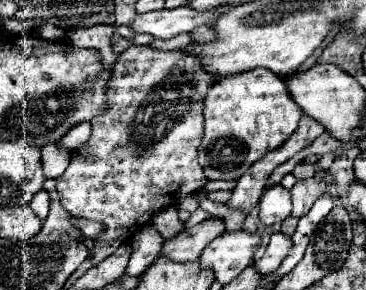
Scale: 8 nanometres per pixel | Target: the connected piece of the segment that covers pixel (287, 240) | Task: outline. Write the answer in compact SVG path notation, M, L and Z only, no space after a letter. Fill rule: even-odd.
M281 232L271 234L271 240L267 244L267 250L265 250L265 256L261 260L255 260L255 268L261 274L275 272L281 266L281 262L289 256L291 248L293 248L291 236L281 236Z

